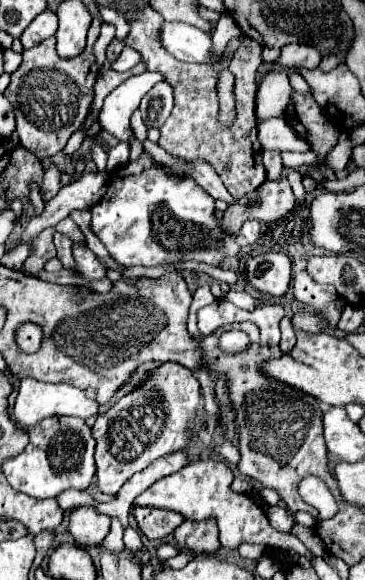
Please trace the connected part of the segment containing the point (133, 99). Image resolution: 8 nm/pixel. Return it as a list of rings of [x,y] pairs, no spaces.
[[[144,71],[142,75],[126,79],[122,85],[118,85],[106,99],[100,111],[100,125],[108,133],[112,133],[118,141],[132,143],[134,131],[130,127],[130,115],[140,105],[140,99],[144,93],[148,93],[158,81],[164,81],[162,73]]]

